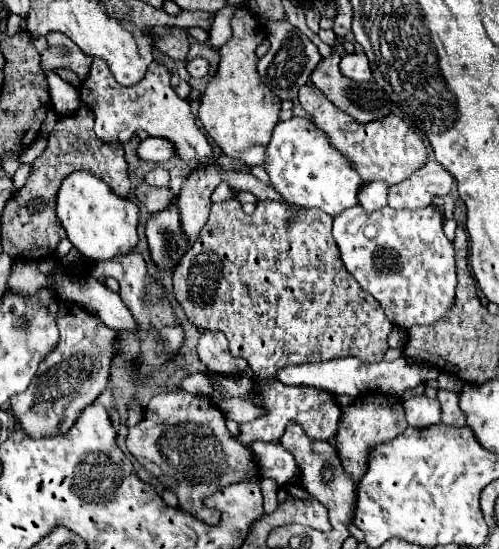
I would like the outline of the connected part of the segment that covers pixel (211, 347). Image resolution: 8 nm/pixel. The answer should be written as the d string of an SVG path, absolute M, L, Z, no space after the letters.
M203 330L199 336L197 352L211 372L223 372L223 374L237 376L239 372L245 372L247 368L247 362L243 358L231 356L227 348L227 338L223 336L223 332Z

